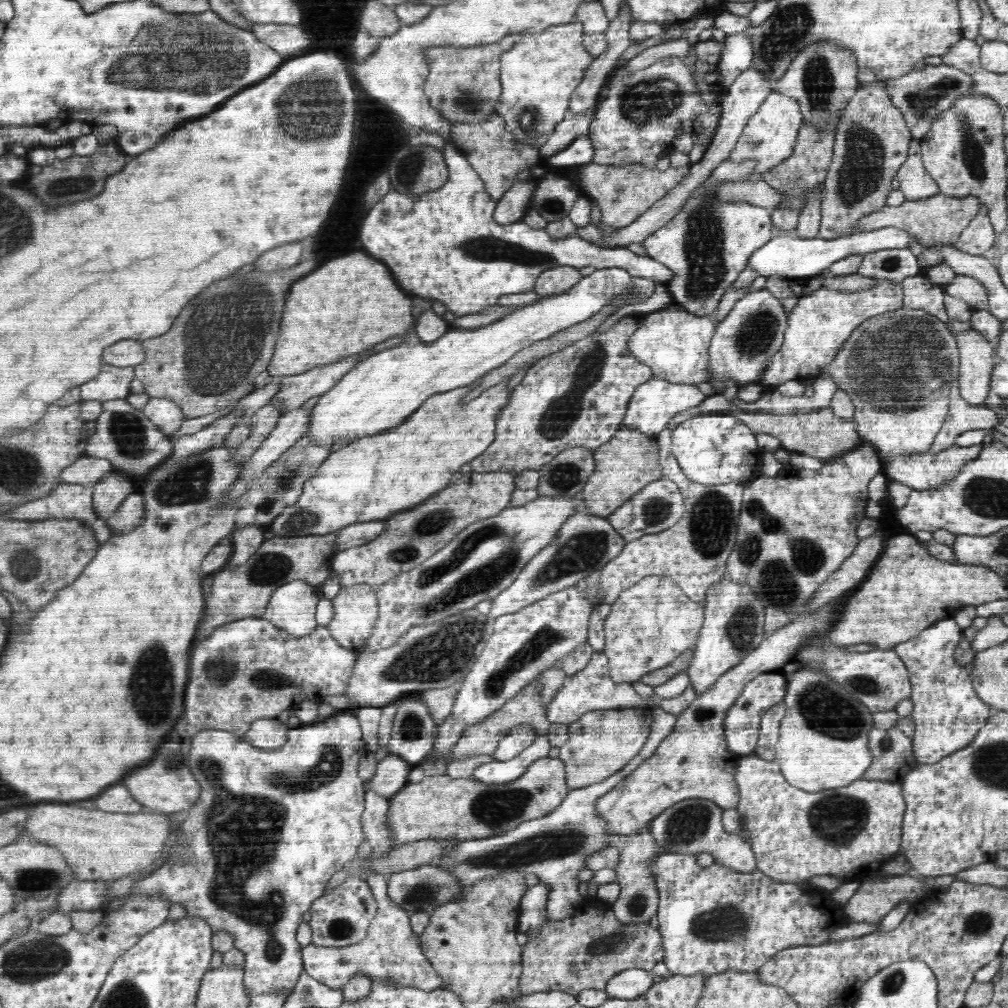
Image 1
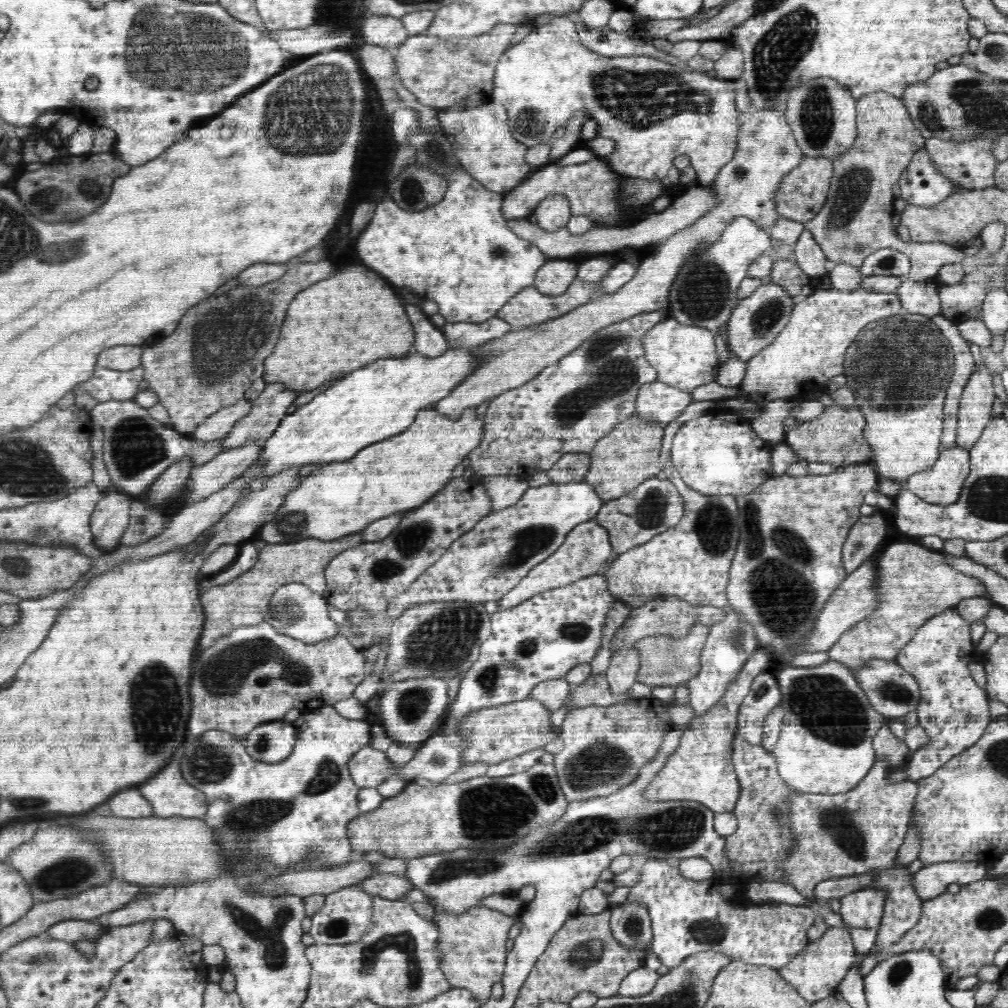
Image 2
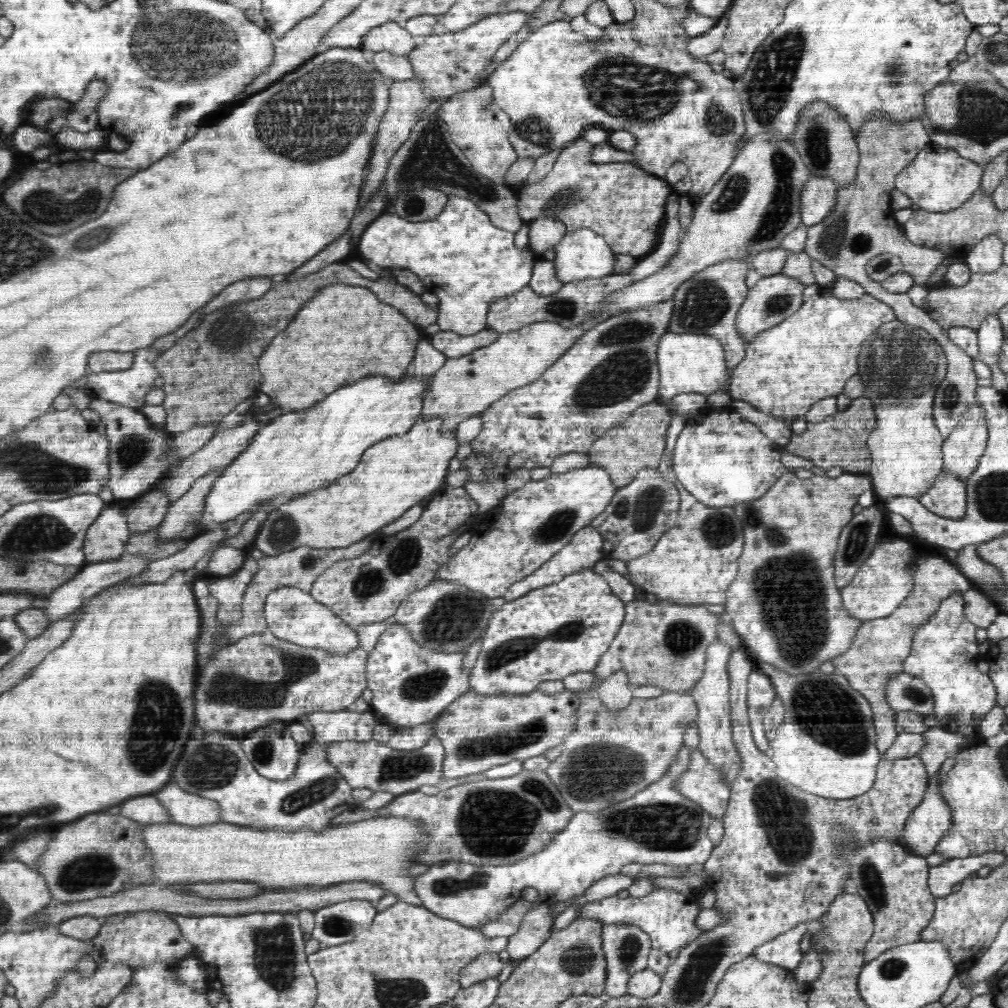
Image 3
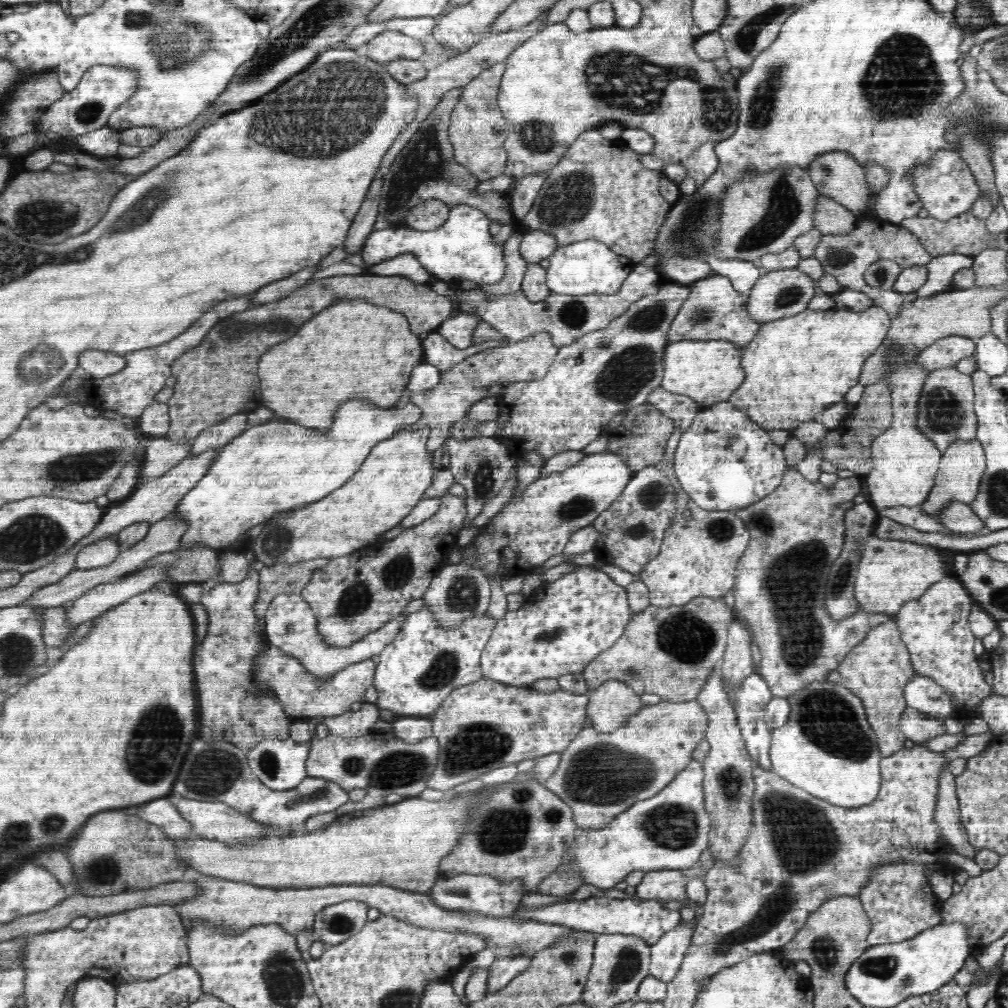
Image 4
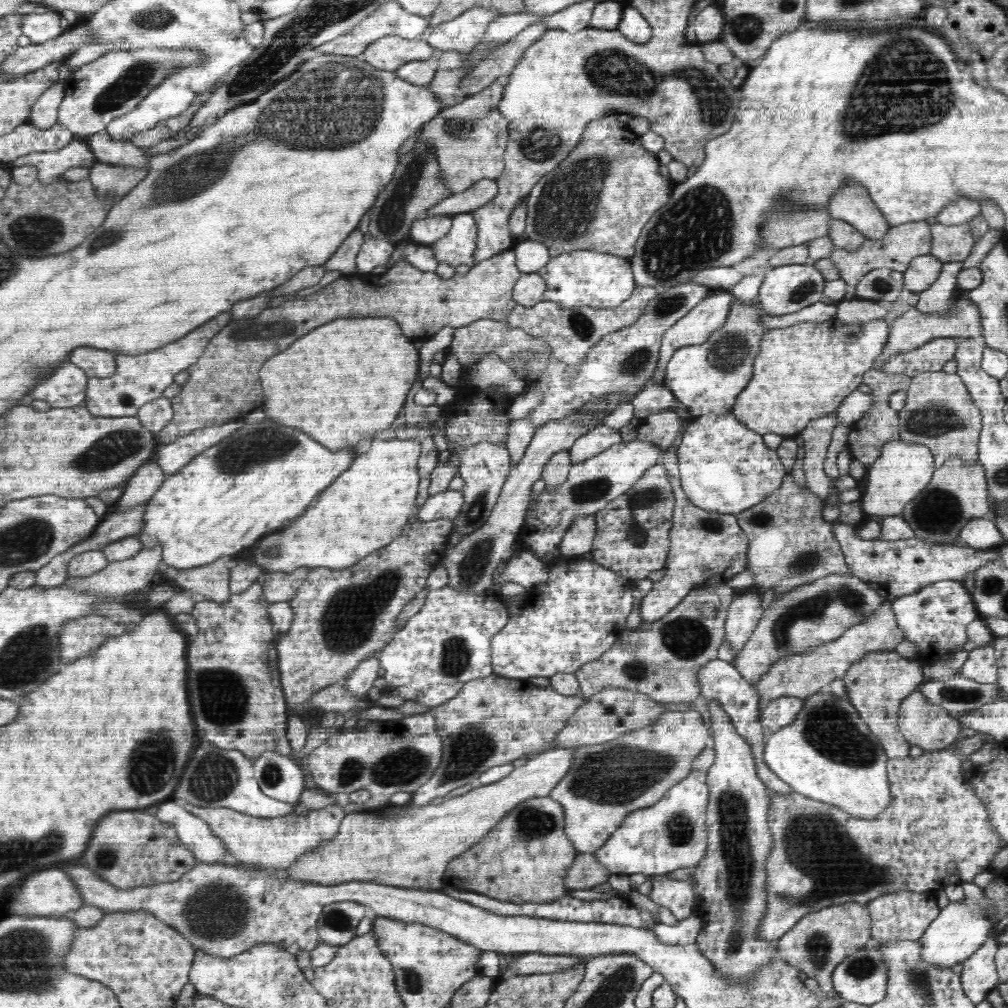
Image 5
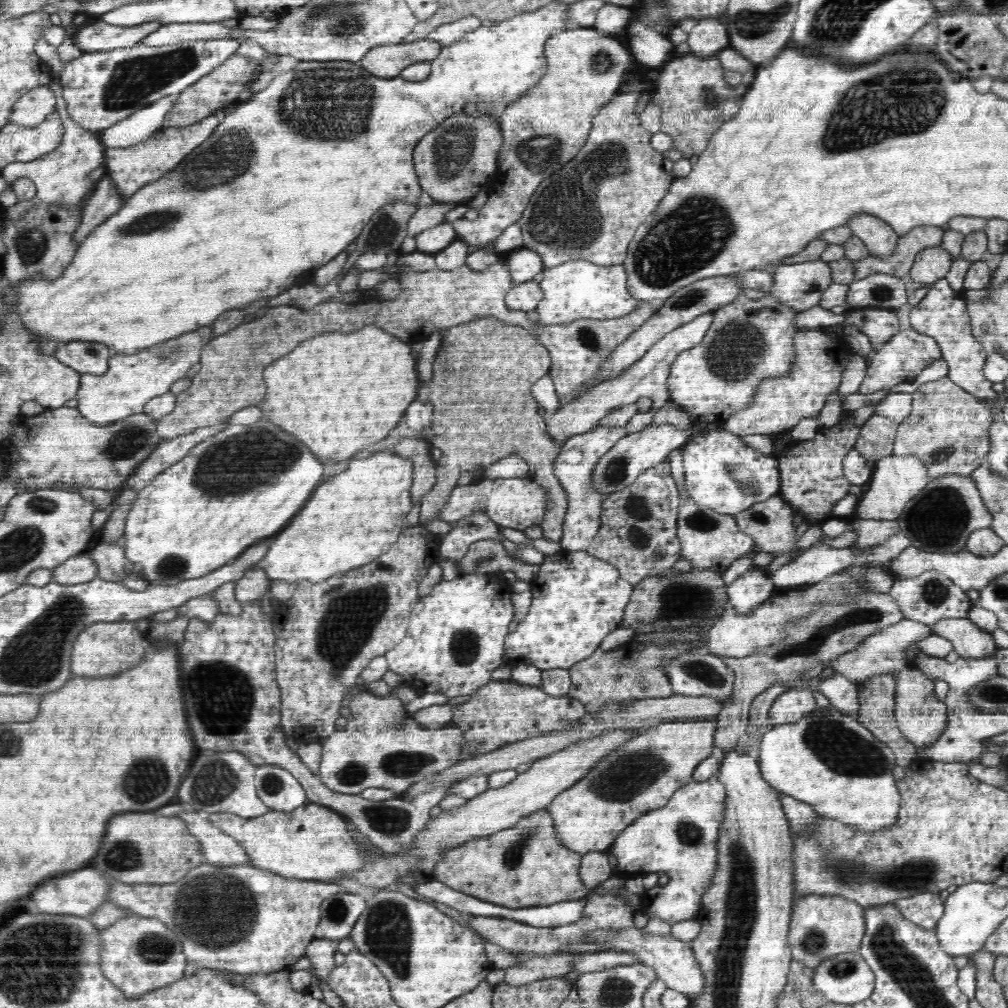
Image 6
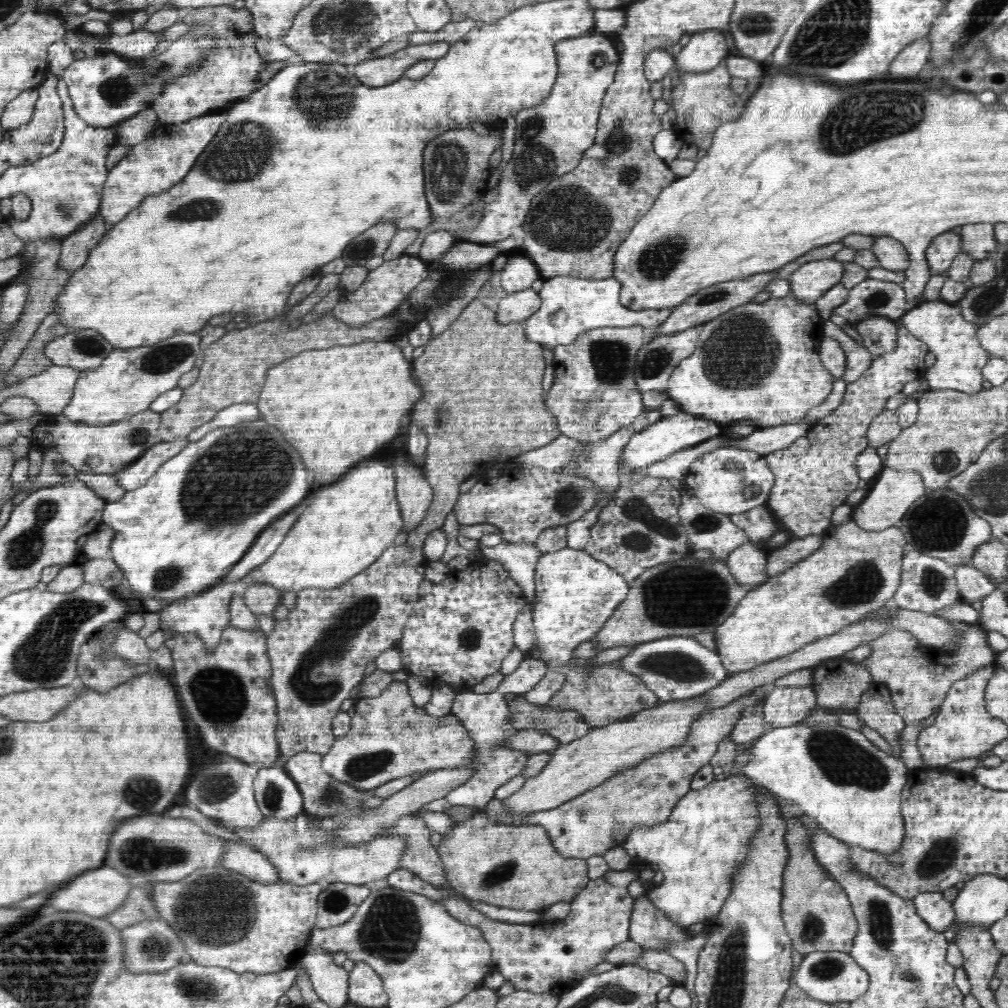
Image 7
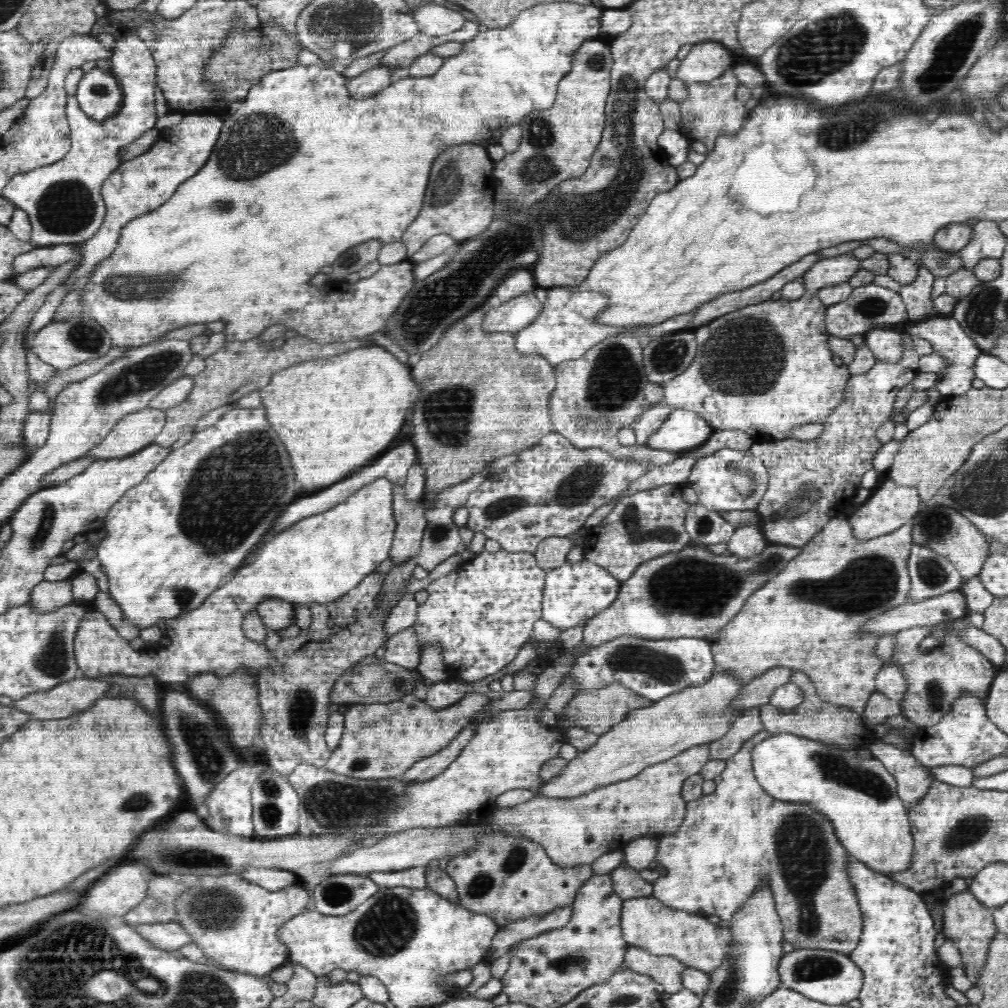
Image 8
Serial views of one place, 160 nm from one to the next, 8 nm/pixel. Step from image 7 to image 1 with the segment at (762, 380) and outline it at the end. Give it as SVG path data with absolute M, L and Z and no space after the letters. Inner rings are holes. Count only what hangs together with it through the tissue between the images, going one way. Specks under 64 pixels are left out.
M670 304L640 317L636 332L628 340L628 350L653 371L653 377L672 384L696 385L708 377L708 350L716 326L713 317L696 316L676 304Z

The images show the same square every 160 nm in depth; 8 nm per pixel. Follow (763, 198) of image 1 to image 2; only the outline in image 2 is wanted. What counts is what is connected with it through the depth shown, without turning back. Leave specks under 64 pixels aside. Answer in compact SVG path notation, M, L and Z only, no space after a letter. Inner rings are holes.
M696 185L676 200L661 205L648 216L641 218L640 221L631 226L604 227L601 224L596 224L584 234L570 234L570 231L566 227L552 233L542 231L537 224L532 224L525 219L508 219L507 224L511 226L512 231L520 239L532 242L532 245L535 245L546 257L550 257L552 260L557 258L568 259L576 253L614 254L623 248L649 248L658 241L670 238L676 232L694 224L696 220L705 212L708 212L718 201L715 200L712 185L708 187Z

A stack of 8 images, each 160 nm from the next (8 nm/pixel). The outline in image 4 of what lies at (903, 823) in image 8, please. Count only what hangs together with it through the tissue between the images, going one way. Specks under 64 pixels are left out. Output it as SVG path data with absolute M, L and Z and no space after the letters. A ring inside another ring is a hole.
M829 680L808 684L787 698L792 708L788 723L771 731L770 760L774 773L802 791L836 806L856 808L870 804L881 788L880 760L883 757L877 735L868 723L863 700L845 686L832 684Z

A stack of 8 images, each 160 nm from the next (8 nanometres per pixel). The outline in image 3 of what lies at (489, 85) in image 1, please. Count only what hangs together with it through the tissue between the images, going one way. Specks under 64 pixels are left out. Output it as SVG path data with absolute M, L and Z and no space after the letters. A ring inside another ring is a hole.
M510 11L484 17L459 32L429 34L420 46L406 54L414 69L414 79L424 81L424 93L430 102L439 99L444 102L456 93L479 87L486 83L486 79L482 80L480 74L488 68L498 47L525 28L524 24L527 24L528 19L529 14L524 11Z

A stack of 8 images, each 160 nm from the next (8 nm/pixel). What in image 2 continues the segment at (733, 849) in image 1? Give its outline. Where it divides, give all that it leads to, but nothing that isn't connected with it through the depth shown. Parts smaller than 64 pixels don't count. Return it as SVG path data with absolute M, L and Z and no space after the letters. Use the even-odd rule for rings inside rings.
M673 724L670 731L667 732L665 738L663 739L662 747L658 752L658 755L652 762L648 762L648 764L644 764L641 768L640 775L636 778L634 783L630 785L626 785L625 788L620 790L616 790L616 792L609 793L608 796L604 797L589 797L588 800L574 800L570 802L566 808L566 812L551 825L545 825L544 828L534 828L526 838L522 838L522 840L518 840L517 844L514 844L510 849L506 850L498 850L497 852L492 851L483 851L482 853L478 851L472 851L466 848L460 848L450 852L444 853L433 853L430 855L425 855L422 857L417 857L416 859L407 860L406 872L405 875L408 877L408 880L411 880L411 883L414 884L416 890L422 890L428 898L430 898L430 904L436 909L436 912L452 912L452 913L462 913L465 909L472 908L472 907L482 907L482 900L486 898L486 896L492 896L492 894L515 894L522 886L526 886L527 884L534 885L535 888L535 897L533 900L529 902L529 909L522 909L520 911L521 917L521 928L520 933L516 936L514 940L511 942L511 946L509 948L509 953L507 954L503 979L501 982L504 985L506 990L518 990L520 993L520 988L523 986L524 981L528 978L530 971L534 968L534 964L542 953L546 950L548 944L552 940L552 937L556 932L564 926L564 923L572 916L574 916L577 912L577 908L579 906L579 902L581 899L581 894L589 888L592 888L598 880L600 880L600 872L602 870L606 870L606 868L610 868L610 862L612 859L621 856L621 855L642 855L645 858L656 858L660 860L666 861L679 861L684 858L693 858L693 857L701 857L714 867L714 872L718 876L722 876L725 881L734 878L741 878L742 874L738 872L734 868L734 865L730 863L728 858L728 844L724 836L720 836L718 832L715 831L715 826L713 825L713 820L715 819L715 812L712 812L712 809L704 806L704 804L700 804L700 802L696 801L685 801L685 800L673 800L668 802L654 802L650 801L650 799L646 799L646 797L641 798L640 794L646 791L649 788L649 785L655 780L655 777L660 773L660 770L663 770L664 764L668 762L668 759L672 757L676 750L680 747L680 740L683 734L683 730L676 725Z

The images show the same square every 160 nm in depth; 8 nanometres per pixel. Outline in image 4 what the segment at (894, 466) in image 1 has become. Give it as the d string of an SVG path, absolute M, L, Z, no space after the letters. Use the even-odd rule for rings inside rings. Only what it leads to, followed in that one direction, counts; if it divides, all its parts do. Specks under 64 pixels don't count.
M950 502L944 513L938 516L938 520L950 531L971 534L971 536L982 536L986 530L984 521L980 520L968 504L961 502Z

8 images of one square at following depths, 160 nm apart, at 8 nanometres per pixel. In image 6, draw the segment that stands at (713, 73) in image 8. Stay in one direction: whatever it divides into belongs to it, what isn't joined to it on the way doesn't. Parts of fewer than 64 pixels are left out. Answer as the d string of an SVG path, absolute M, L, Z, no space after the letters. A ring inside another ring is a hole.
M702 18L694 26L687 38L690 53L700 58L715 56L728 48L730 41L728 28L723 18Z

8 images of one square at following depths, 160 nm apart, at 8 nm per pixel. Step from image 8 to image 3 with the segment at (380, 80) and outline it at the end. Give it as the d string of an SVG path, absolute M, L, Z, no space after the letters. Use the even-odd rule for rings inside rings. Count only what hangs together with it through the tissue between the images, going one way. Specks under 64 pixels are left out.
M386 22L366 34L364 48L372 52L386 50L396 56L410 54L416 48L414 38L404 28L403 23Z

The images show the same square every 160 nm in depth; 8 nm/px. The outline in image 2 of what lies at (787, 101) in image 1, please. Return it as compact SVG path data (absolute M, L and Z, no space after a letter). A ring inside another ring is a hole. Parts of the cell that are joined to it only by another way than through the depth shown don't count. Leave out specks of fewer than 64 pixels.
M758 109L749 112L742 119L740 132L736 136L736 154L720 169L712 187L715 200L719 200L708 212L705 212L694 224L676 232L666 242L653 250L639 264L636 275L620 287L618 292L603 299L593 300L557 319L550 319L538 326L530 326L521 331L510 331L500 338L482 345L482 353L489 354L483 359L480 368L468 379L453 388L442 400L434 404L438 411L452 420L457 420L464 410L477 407L488 398L518 388L538 376L544 368L557 364L563 356L576 350L594 332L610 324L620 322L646 312L667 312L668 297L672 284L680 270L689 262L694 252L714 245L724 233L730 220L746 216L754 220L760 228L769 230L781 218L776 209L774 194L782 184L784 176L796 168L803 158L793 135L791 126L785 119L784 110Z

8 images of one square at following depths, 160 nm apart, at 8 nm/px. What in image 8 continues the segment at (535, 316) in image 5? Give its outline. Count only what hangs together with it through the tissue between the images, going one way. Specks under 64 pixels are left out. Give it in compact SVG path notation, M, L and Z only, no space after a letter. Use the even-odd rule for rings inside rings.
M620 333L592 346L582 358L566 360L555 367L556 386L548 402L549 417L554 430L578 448L602 448L618 460L652 463L662 466L675 461L686 452L654 450L650 447L626 447L617 437L622 427L628 426L650 405L645 397L648 384L643 364L643 348L637 336Z

